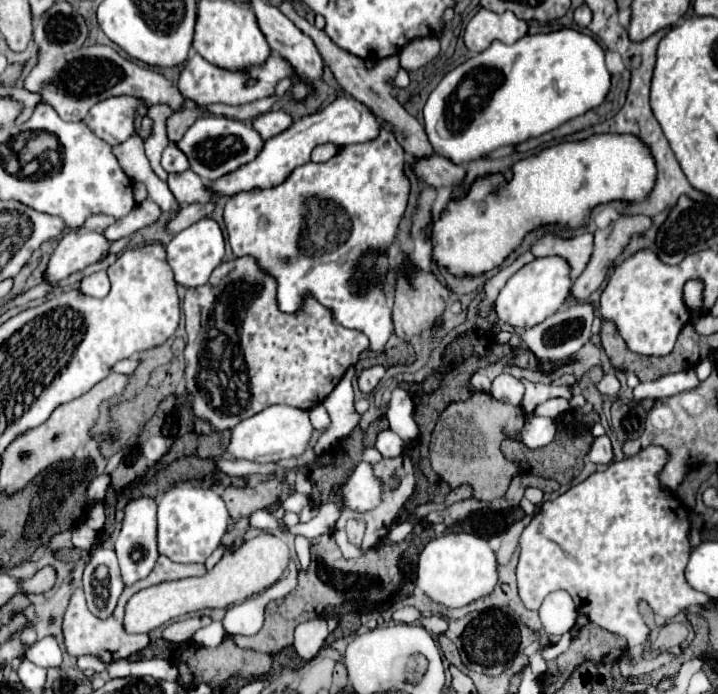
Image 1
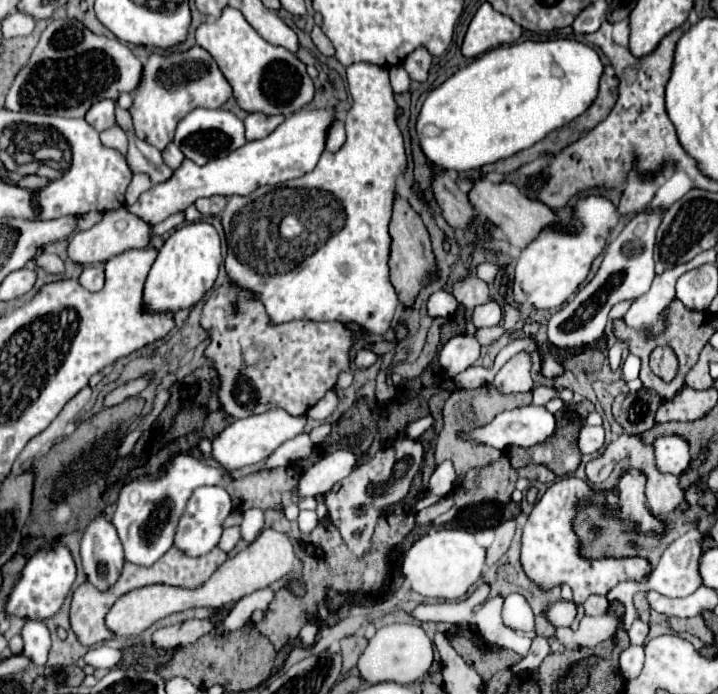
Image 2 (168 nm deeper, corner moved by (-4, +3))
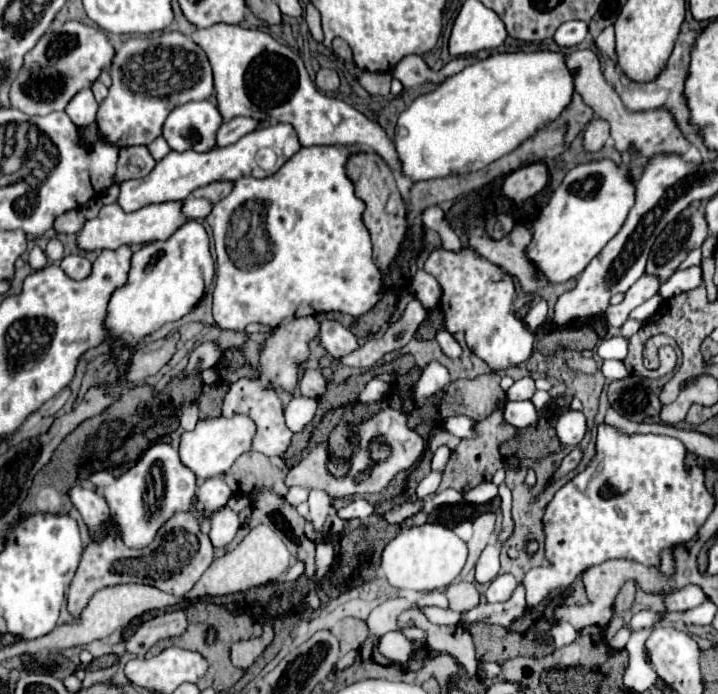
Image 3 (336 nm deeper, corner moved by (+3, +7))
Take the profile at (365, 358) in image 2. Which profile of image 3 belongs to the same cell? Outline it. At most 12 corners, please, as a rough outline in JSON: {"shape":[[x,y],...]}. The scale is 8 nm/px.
{"shape":[[334,320],[320,322],[318,338],[336,358],[360,348],[356,336]]}

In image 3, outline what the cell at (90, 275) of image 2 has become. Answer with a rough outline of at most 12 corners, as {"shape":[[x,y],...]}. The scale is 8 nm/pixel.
{"shape":[[66,256],[60,268],[74,280],[84,280],[92,264],[84,256]]}

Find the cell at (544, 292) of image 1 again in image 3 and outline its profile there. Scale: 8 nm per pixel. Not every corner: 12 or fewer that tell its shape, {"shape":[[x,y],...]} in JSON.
{"shape":[[624,166],[572,168],[524,254],[550,284],[576,278],[618,232]]}

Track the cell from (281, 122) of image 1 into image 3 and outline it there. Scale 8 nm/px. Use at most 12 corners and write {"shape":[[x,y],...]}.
{"shape":[[236,116],[218,130],[218,146],[238,142],[260,120]]}

